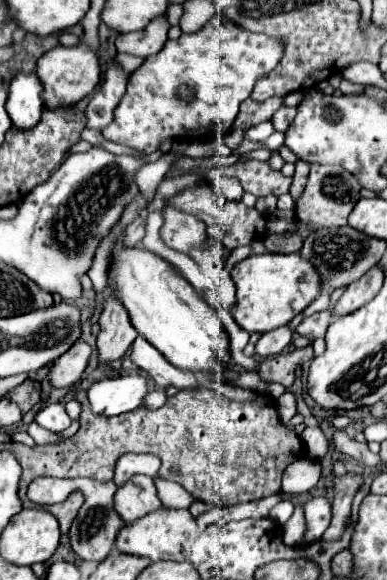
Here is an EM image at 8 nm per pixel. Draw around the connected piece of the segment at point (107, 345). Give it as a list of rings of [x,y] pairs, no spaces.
[[[107,295],[103,311],[99,315],[99,325],[101,333],[97,335],[97,349],[101,363],[109,363],[123,357],[129,345],[139,335],[137,329],[131,325],[127,309],[115,295]]]

